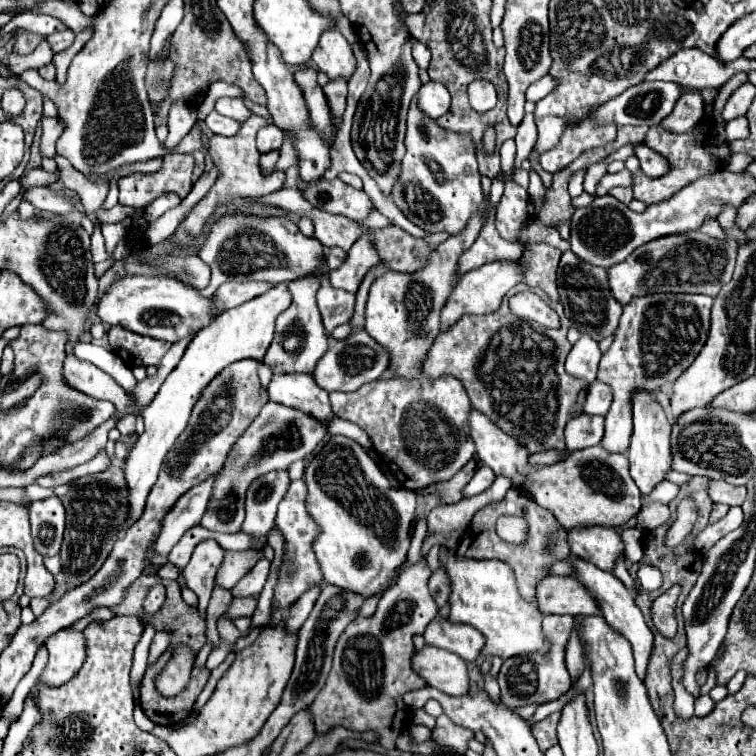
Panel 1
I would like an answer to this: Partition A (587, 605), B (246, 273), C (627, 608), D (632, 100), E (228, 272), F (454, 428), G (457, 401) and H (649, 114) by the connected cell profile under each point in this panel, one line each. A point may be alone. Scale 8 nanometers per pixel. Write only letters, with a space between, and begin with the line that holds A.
A
B E
C
D H
F G

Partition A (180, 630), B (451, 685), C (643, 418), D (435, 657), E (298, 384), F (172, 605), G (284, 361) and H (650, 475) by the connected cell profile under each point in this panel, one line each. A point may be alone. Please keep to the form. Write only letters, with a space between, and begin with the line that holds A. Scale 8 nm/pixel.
A F
B D
C H
E
G

